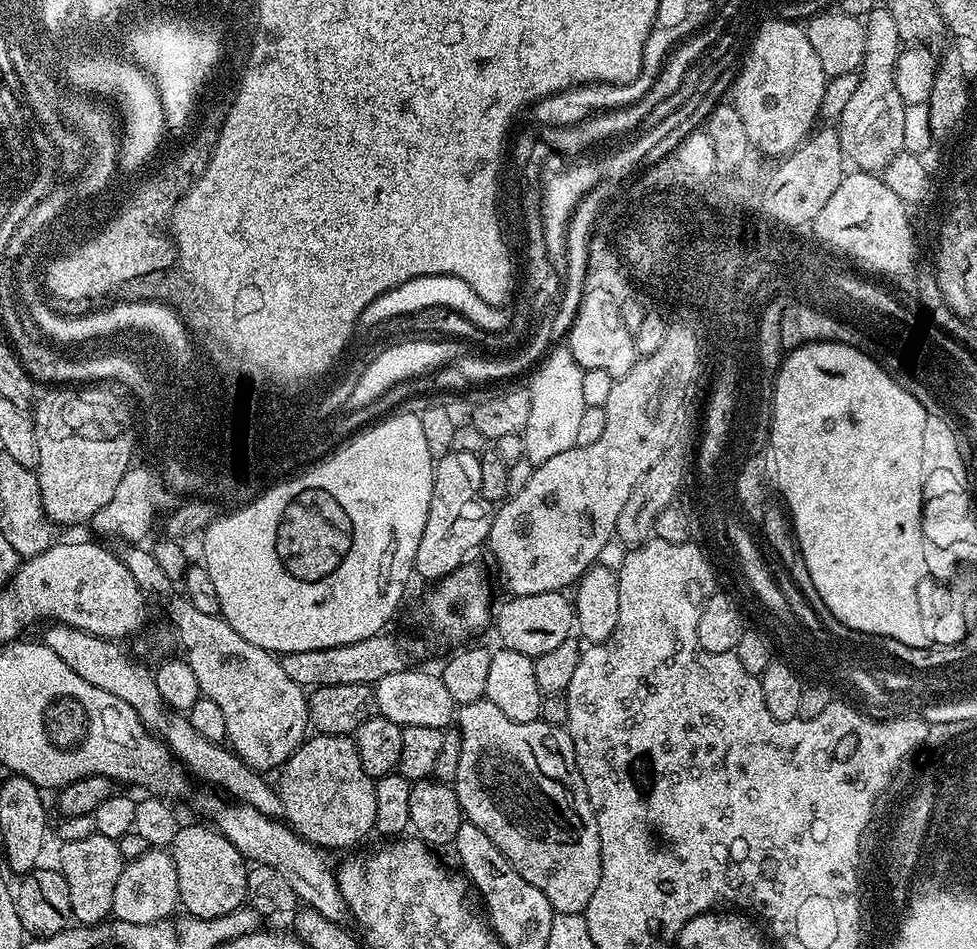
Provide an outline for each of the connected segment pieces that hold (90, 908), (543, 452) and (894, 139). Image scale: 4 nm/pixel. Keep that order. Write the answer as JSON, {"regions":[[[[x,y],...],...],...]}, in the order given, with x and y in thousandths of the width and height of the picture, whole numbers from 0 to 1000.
{"regions":[[[[95,879],[88,883],[64,886],[60,891],[62,894],[59,914],[68,925],[74,969],[82,976],[107,973],[115,965],[117,934],[121,934],[121,921],[125,921],[129,909],[119,886]]],[[[580,365],[566,366],[544,393],[545,401],[539,401],[538,405],[544,424],[542,440],[538,440],[534,456],[536,485],[542,487],[541,490],[560,487],[561,484],[567,483],[567,478],[575,478],[590,471],[592,448],[600,429],[596,417],[598,393],[599,389],[595,388]]],[[[898,6],[889,12],[884,19],[884,26],[886,57],[883,58],[880,71],[880,84],[858,124],[856,136],[865,165],[871,172],[873,170],[879,180],[901,183],[925,158],[925,120],[928,110],[915,85],[915,74],[923,54],[923,43],[908,7]]]]}

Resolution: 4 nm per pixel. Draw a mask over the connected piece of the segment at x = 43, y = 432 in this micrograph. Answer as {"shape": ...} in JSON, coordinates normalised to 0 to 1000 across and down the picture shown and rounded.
{"shape":[[[53,407],[48,410],[49,413],[45,418],[40,418],[39,425],[36,427],[35,442],[37,444],[37,460],[39,462],[39,491],[37,492],[37,507],[41,509],[41,524],[43,525],[43,533],[45,542],[53,549],[54,553],[61,552],[82,552],[93,549],[94,544],[100,537],[104,537],[104,533],[108,533],[108,529],[113,529],[113,525],[117,522],[117,516],[121,513],[121,508],[125,508],[125,504],[131,498],[131,490],[128,485],[131,483],[131,475],[134,471],[134,455],[127,455],[127,443],[115,443],[115,426],[111,426],[111,430],[106,430],[106,421],[102,421],[102,426],[90,426],[90,421],[78,421],[78,417],[66,417],[66,407]]]}

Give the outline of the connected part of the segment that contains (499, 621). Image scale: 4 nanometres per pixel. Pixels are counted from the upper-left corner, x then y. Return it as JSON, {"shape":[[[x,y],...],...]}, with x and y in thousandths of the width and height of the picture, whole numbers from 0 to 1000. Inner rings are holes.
{"shape":[[[560,624],[520,630],[513,641],[511,638],[506,649],[506,662],[508,658],[513,674],[511,678],[546,693],[559,689],[559,685],[567,685],[567,681],[582,673],[588,666],[588,636],[579,629],[577,624]]]}

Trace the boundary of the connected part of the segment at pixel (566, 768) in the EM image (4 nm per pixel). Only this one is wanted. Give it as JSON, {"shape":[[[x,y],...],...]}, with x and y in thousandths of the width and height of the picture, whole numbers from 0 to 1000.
{"shape":[[[497,736],[470,743],[469,763],[470,759],[469,770],[473,778],[473,799],[469,803],[469,816],[465,823],[465,829],[471,851],[475,856],[476,865],[489,870],[489,875],[493,875],[493,879],[497,879],[497,883],[502,883],[502,887],[506,887],[506,891],[510,891],[510,896],[514,896],[514,900],[520,905],[522,913],[526,913],[526,917],[530,917],[530,921],[534,921],[534,925],[538,925],[538,929],[542,929],[542,934],[551,934],[551,938],[555,938],[555,942],[559,942],[566,962],[597,962],[604,946],[608,946],[608,938],[612,938],[612,929],[616,921],[614,884],[612,883],[610,859],[604,849],[600,828],[596,824],[594,812],[590,806],[588,782],[583,778],[580,766],[572,763],[561,763],[554,758],[542,761],[526,761],[522,757],[518,757],[518,752],[514,752],[514,748],[510,748],[510,744],[506,744],[506,740],[502,740]]]}

